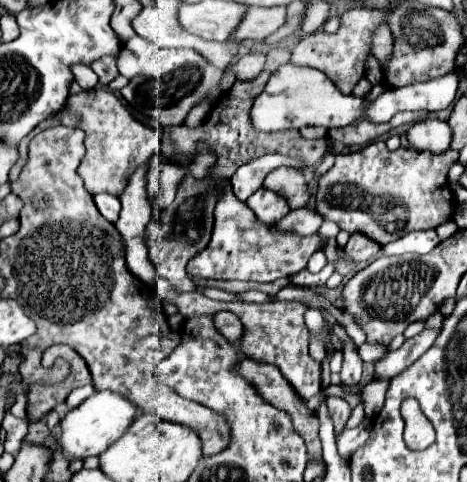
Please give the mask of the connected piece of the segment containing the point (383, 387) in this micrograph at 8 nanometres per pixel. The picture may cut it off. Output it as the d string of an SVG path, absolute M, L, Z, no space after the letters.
M370 381L366 383L360 393L362 393L362 403L366 405L366 415L372 417L380 413L384 405L384 395L388 391L388 381Z

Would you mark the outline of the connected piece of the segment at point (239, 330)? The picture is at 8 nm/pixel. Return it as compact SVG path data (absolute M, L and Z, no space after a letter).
M220 311L220 313L216 313L212 319L214 319L214 325L216 325L216 331L222 333L228 341L236 343L236 341L242 337L244 327L242 327L240 319L238 319L234 313Z

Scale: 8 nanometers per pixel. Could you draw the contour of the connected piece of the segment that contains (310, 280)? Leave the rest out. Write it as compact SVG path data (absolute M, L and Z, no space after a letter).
M330 263L320 273L310 273L308 269L302 269L300 273L296 273L296 275L290 277L290 283L292 285L304 285L304 287L316 289L316 287L322 287L332 273L334 273L334 265L330 265Z

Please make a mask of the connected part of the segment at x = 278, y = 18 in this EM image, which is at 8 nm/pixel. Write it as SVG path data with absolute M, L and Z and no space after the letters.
M248 7L244 21L236 27L234 39L244 41L244 39L254 39L262 41L270 33L274 33L282 23L286 21L286 9L276 7L276 9L252 9Z

